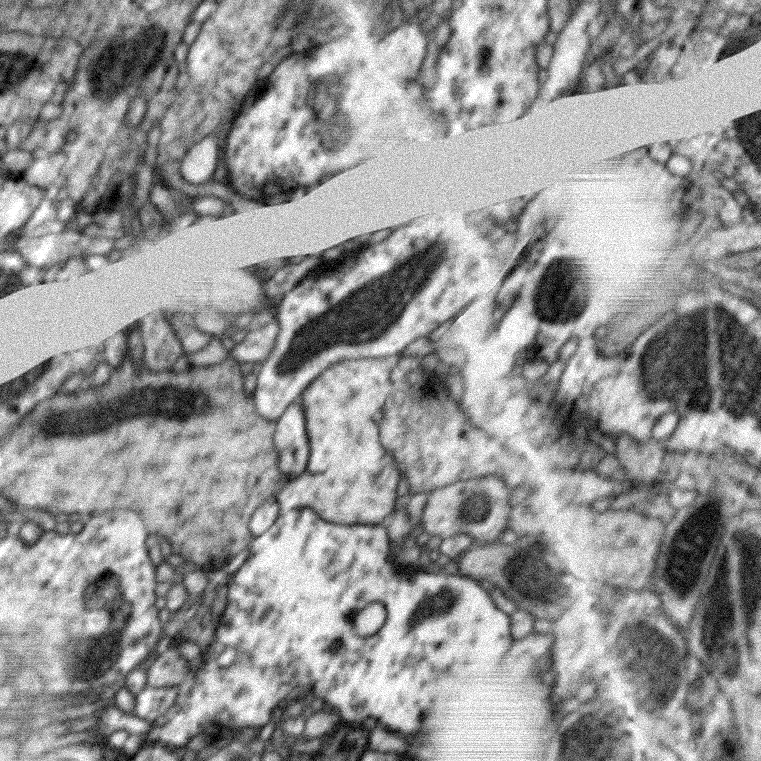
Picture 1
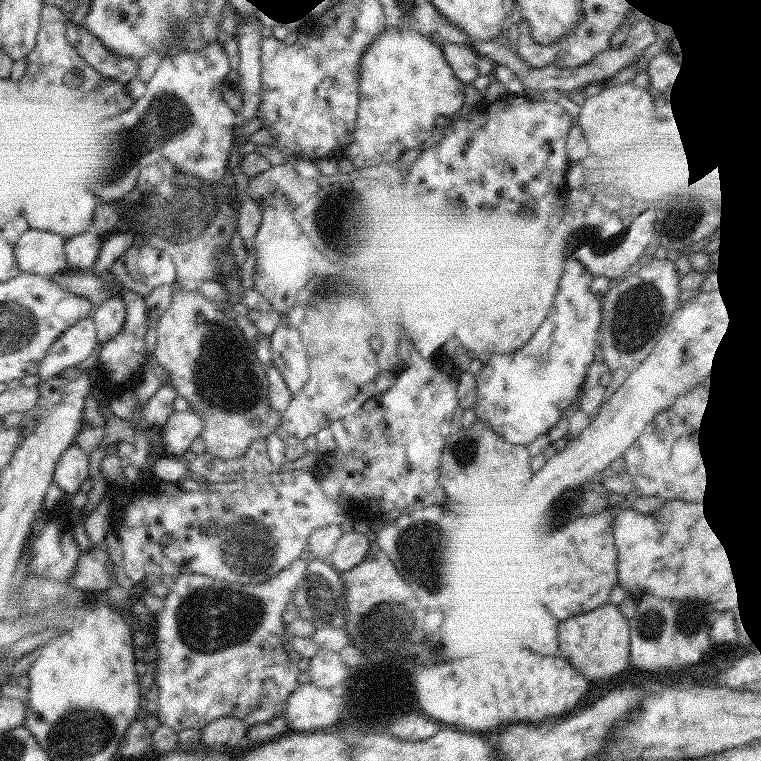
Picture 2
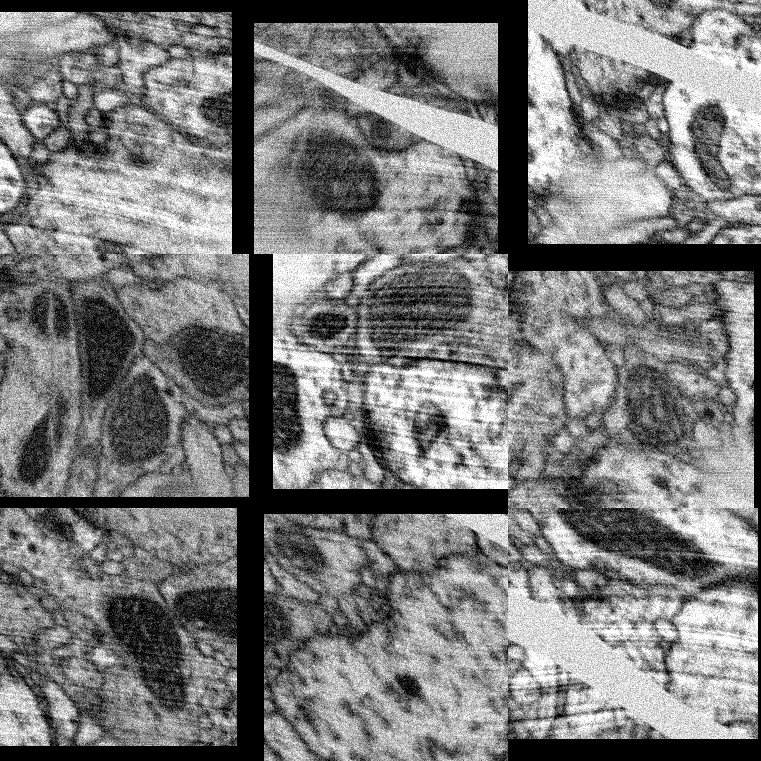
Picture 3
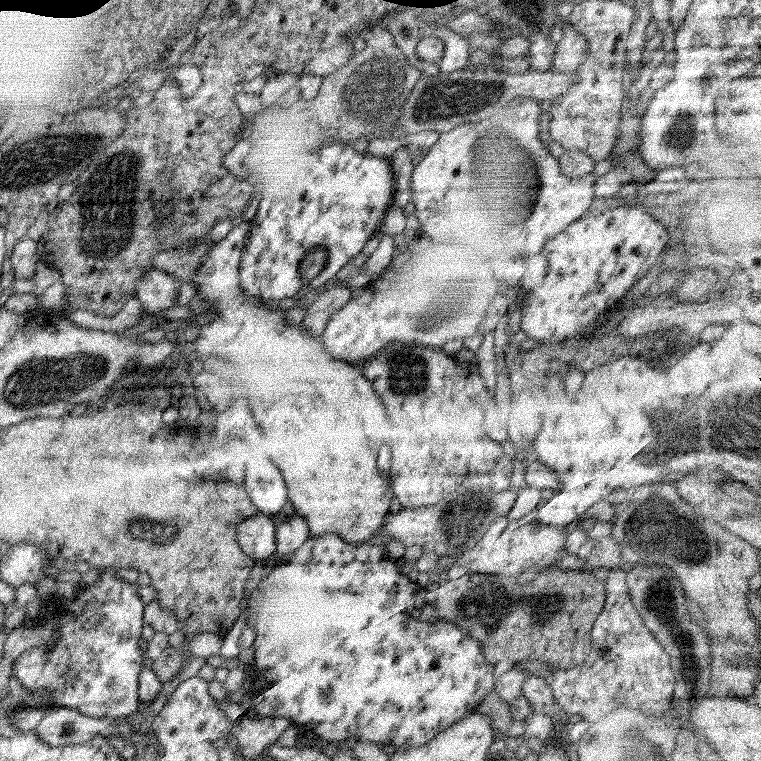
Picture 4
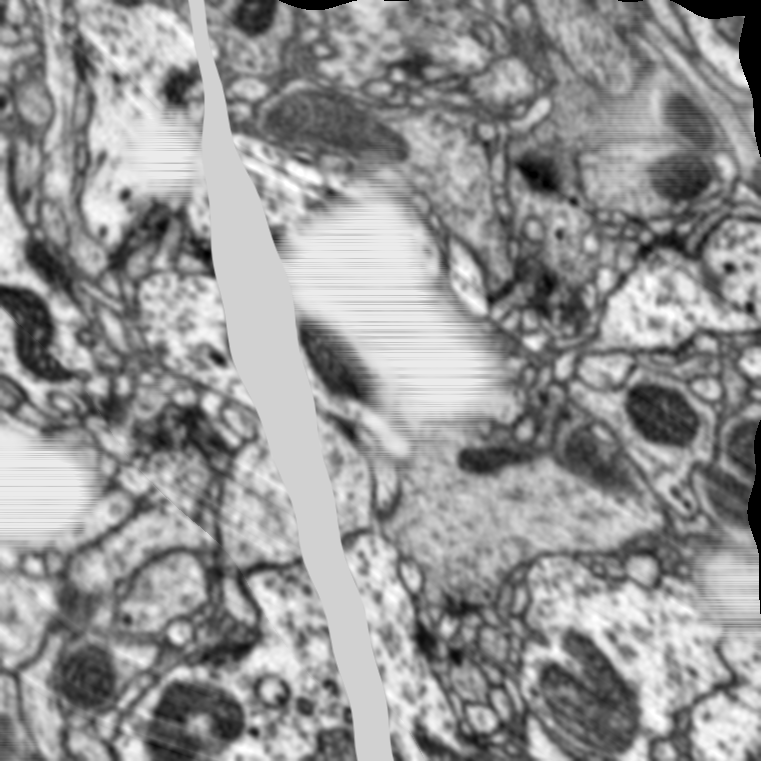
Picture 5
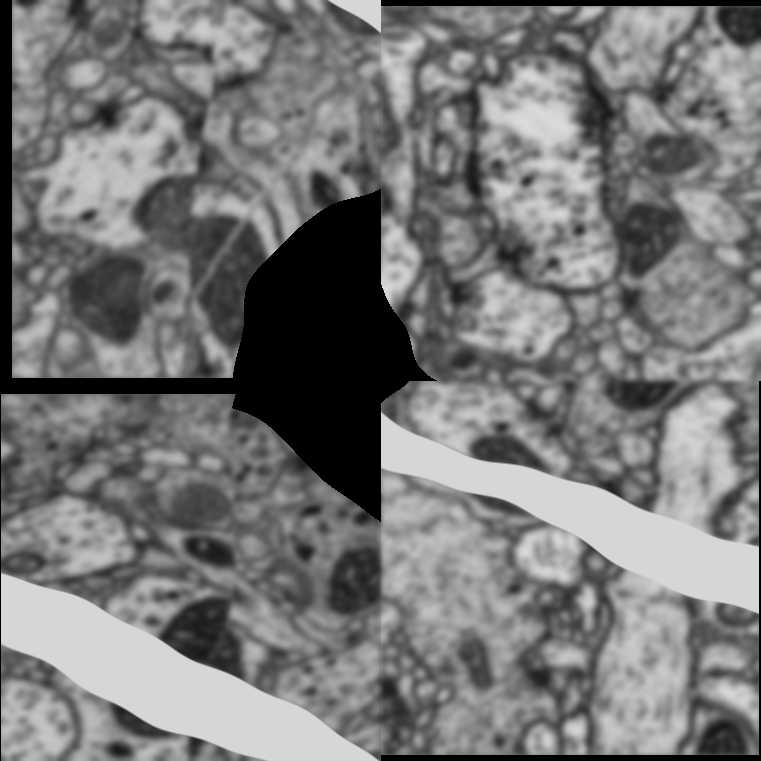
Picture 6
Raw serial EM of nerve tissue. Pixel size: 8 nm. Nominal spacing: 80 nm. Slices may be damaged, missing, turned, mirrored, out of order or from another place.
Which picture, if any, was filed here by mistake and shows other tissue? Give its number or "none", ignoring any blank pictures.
2

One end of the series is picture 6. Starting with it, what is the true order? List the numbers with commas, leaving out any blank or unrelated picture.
6, 4, 3, 1, 5

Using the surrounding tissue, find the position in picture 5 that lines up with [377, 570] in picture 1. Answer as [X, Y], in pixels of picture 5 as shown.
[260, 641]

